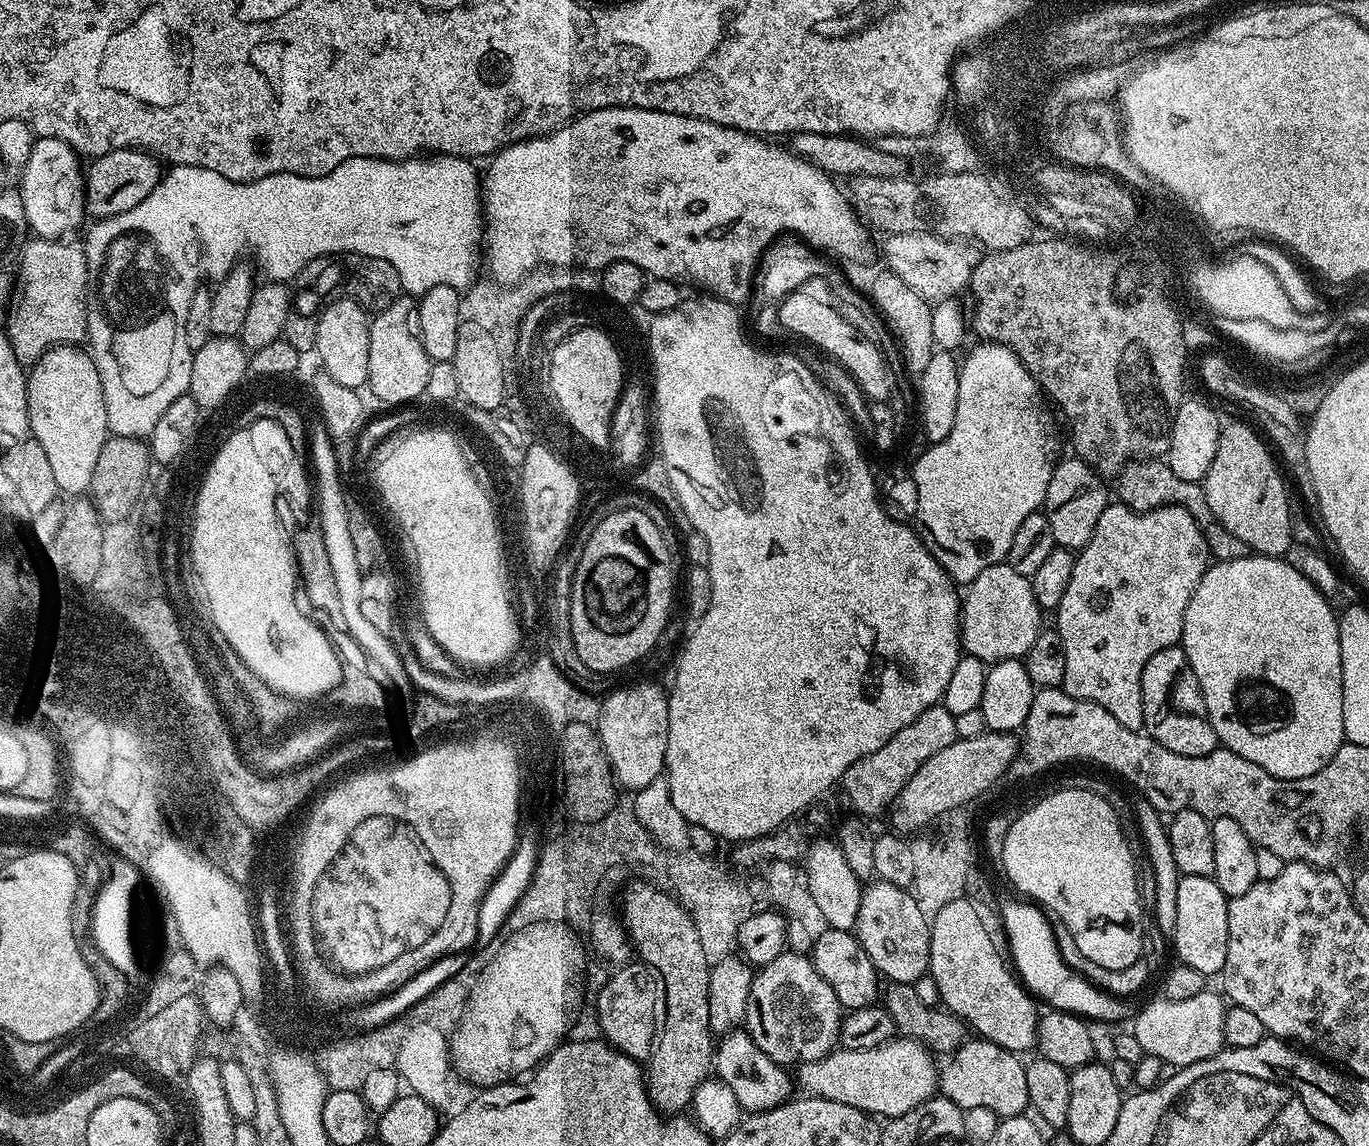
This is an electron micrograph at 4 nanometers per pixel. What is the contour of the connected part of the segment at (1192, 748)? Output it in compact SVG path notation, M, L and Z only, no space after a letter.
M1180 646L1158 650L1158 654L1154 654L1150 662L1146 662L1146 670L1142 670L1143 731L1154 742L1166 746L1166 750L1174 750L1174 754L1186 754L1186 758L1202 758L1218 747L1212 723L1203 715L1187 716L1184 712L1172 709L1172 687L1175 686L1180 671L1185 671L1185 668L1184 650Z

